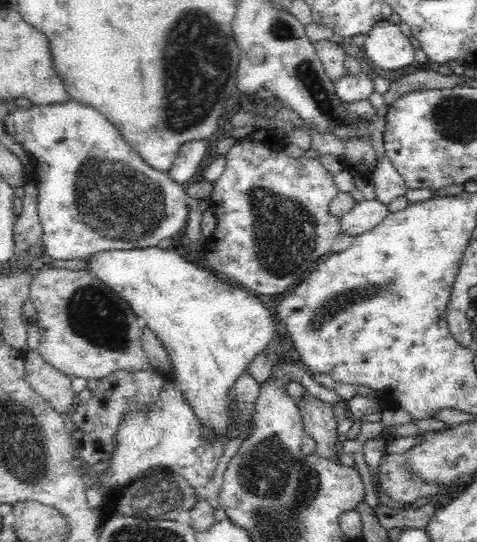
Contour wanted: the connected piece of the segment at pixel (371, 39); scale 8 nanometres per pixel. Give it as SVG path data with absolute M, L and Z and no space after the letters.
M380 21L365 35L362 51L380 69L394 71L414 63L416 49L410 43L409 37L402 34L399 25Z

